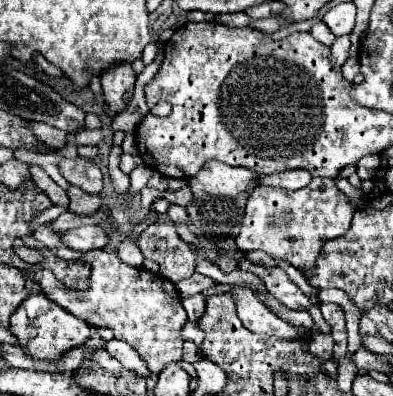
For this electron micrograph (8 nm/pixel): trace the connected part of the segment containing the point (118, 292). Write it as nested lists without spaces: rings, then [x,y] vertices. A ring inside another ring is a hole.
[[[90,250],[80,260],[90,266],[86,290],[72,290],[64,286],[50,270],[24,272],[24,276],[38,276],[38,280],[42,280],[42,292],[76,318],[82,318],[90,326],[110,328],[116,340],[128,342],[140,354],[150,372],[158,374],[166,364],[182,360],[184,340],[180,330],[188,318],[182,308],[182,298],[170,280],[148,272],[146,268],[128,266],[108,250]]]

